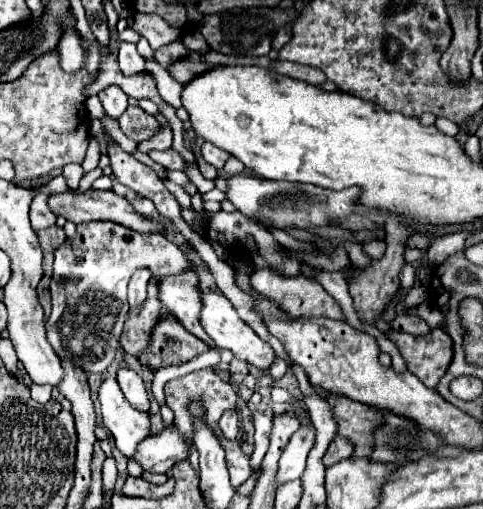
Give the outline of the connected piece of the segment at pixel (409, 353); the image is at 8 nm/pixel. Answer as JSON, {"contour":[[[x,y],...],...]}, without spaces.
{"contour":[[[440,328],[430,330],[426,336],[388,330],[388,338],[398,346],[408,364],[408,370],[426,386],[436,388],[438,380],[446,374],[452,360],[452,340],[448,334]]]}

